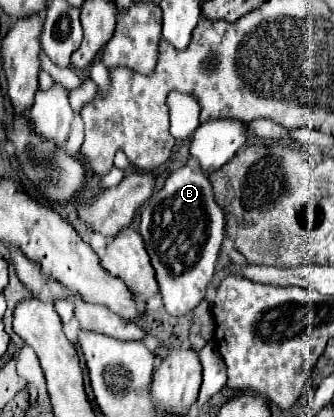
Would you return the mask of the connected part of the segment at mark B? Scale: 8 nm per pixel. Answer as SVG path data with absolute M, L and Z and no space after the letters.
M191 165L173 171L163 189L143 207L139 231L157 271L165 309L171 315L185 315L205 299L225 239L225 223L225 211L213 197L209 173L199 167L193 169Z

